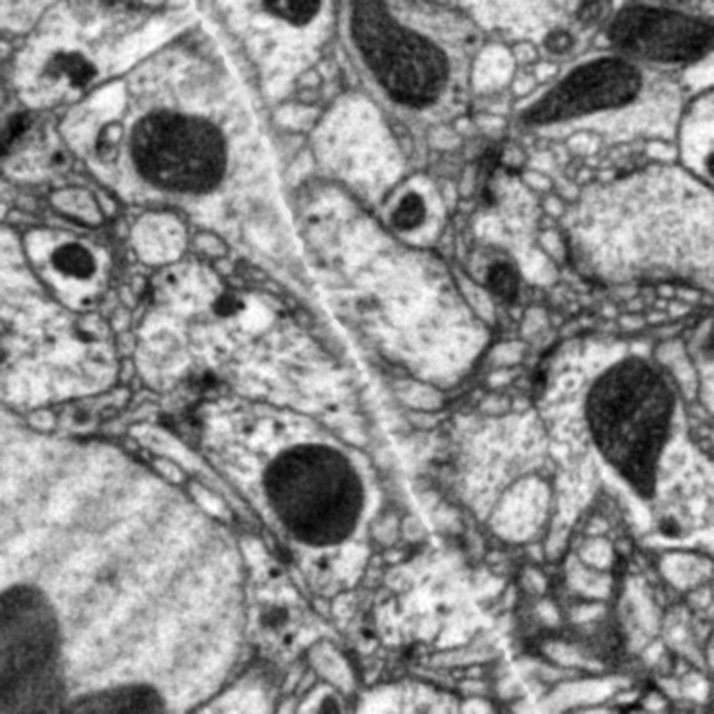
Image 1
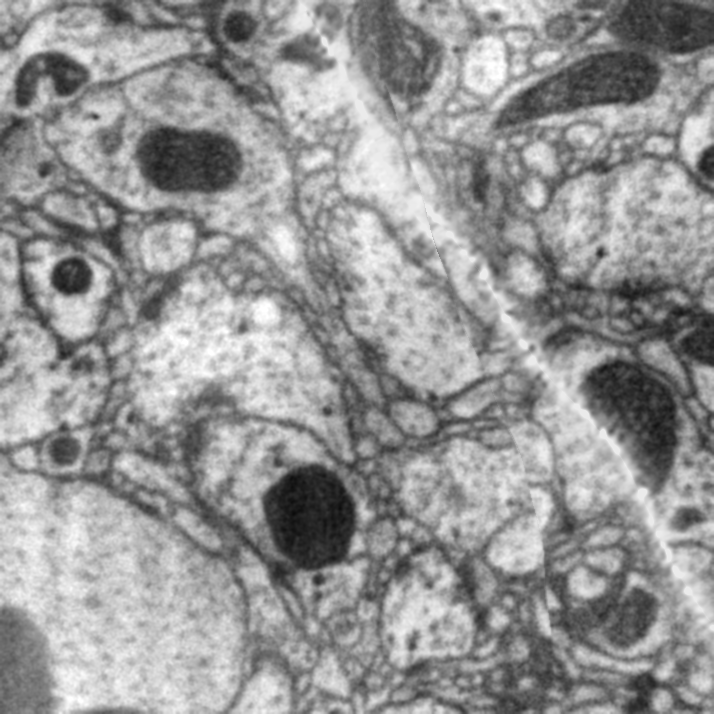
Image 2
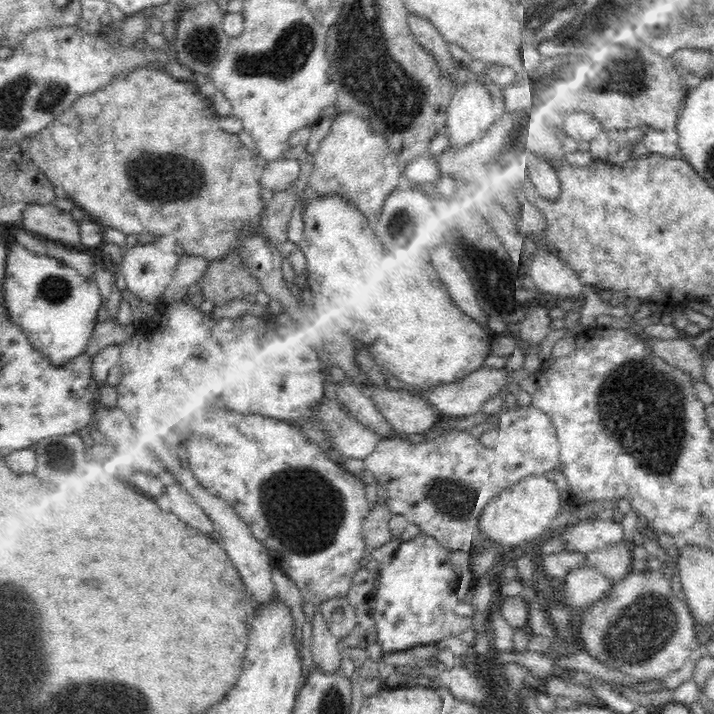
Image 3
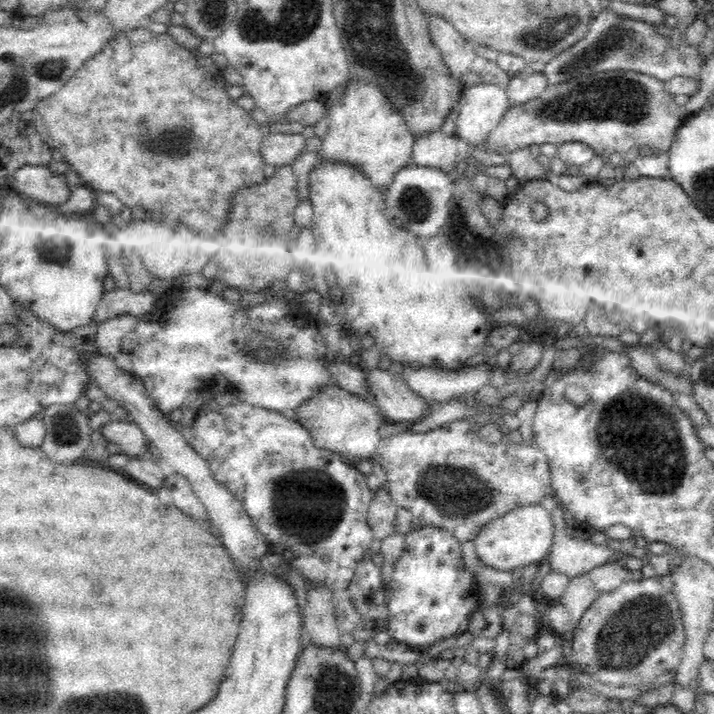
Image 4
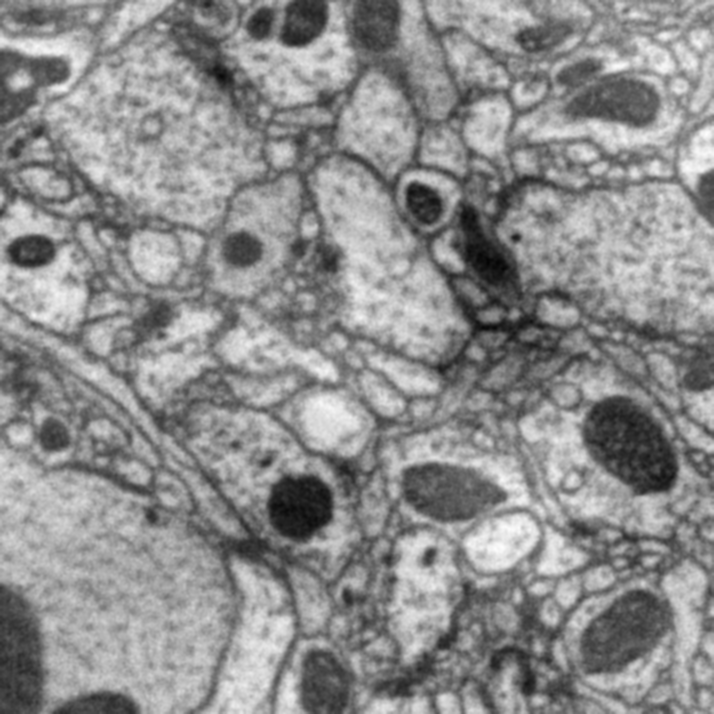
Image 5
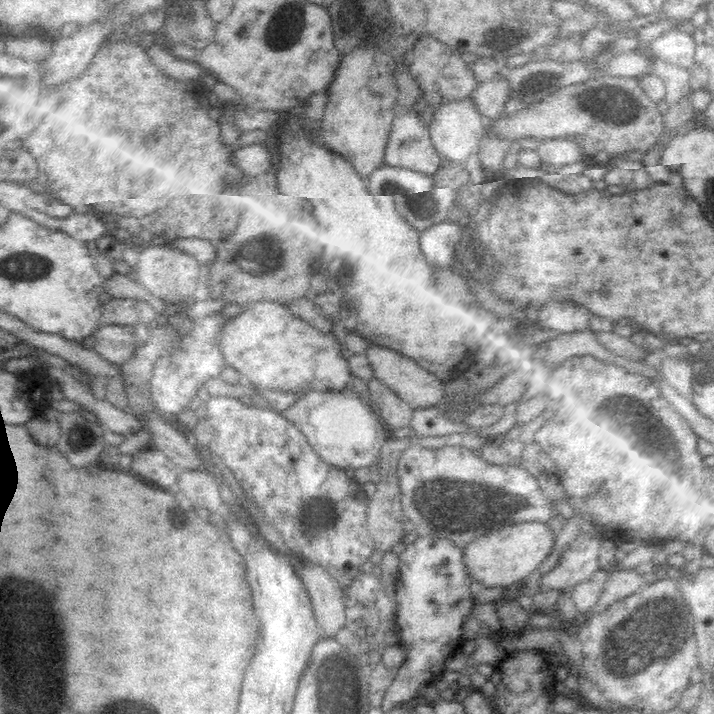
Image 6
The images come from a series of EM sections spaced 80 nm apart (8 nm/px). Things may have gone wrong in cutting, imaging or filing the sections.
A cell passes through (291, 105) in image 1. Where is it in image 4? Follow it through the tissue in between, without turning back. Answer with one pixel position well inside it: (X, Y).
(279, 150)

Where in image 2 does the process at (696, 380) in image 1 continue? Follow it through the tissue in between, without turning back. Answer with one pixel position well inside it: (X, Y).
(660, 354)

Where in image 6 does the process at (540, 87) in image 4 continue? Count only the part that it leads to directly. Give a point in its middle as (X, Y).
(490, 96)

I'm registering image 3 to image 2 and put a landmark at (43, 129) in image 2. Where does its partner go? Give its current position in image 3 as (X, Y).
(32, 143)

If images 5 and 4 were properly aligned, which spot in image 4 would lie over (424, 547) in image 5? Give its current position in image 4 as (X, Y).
(433, 548)

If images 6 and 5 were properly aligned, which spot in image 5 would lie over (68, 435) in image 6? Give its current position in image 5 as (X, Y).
(41, 441)

